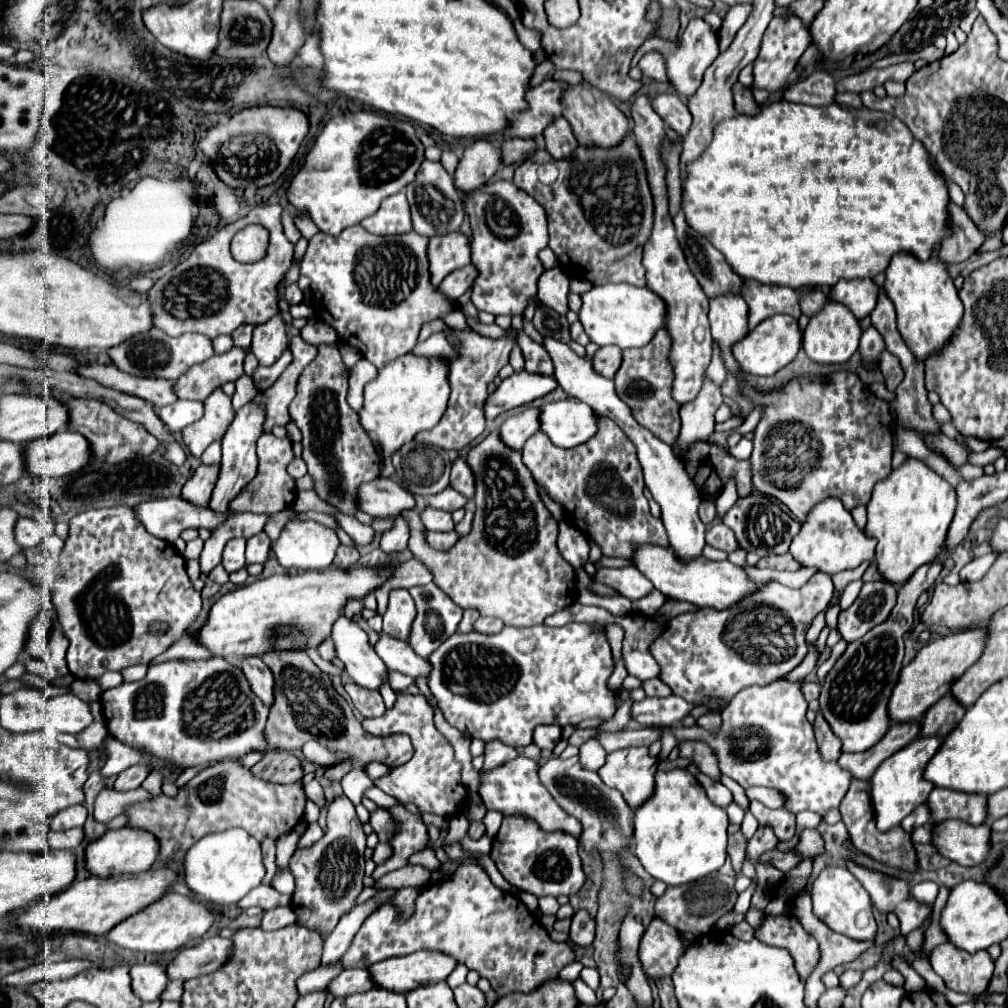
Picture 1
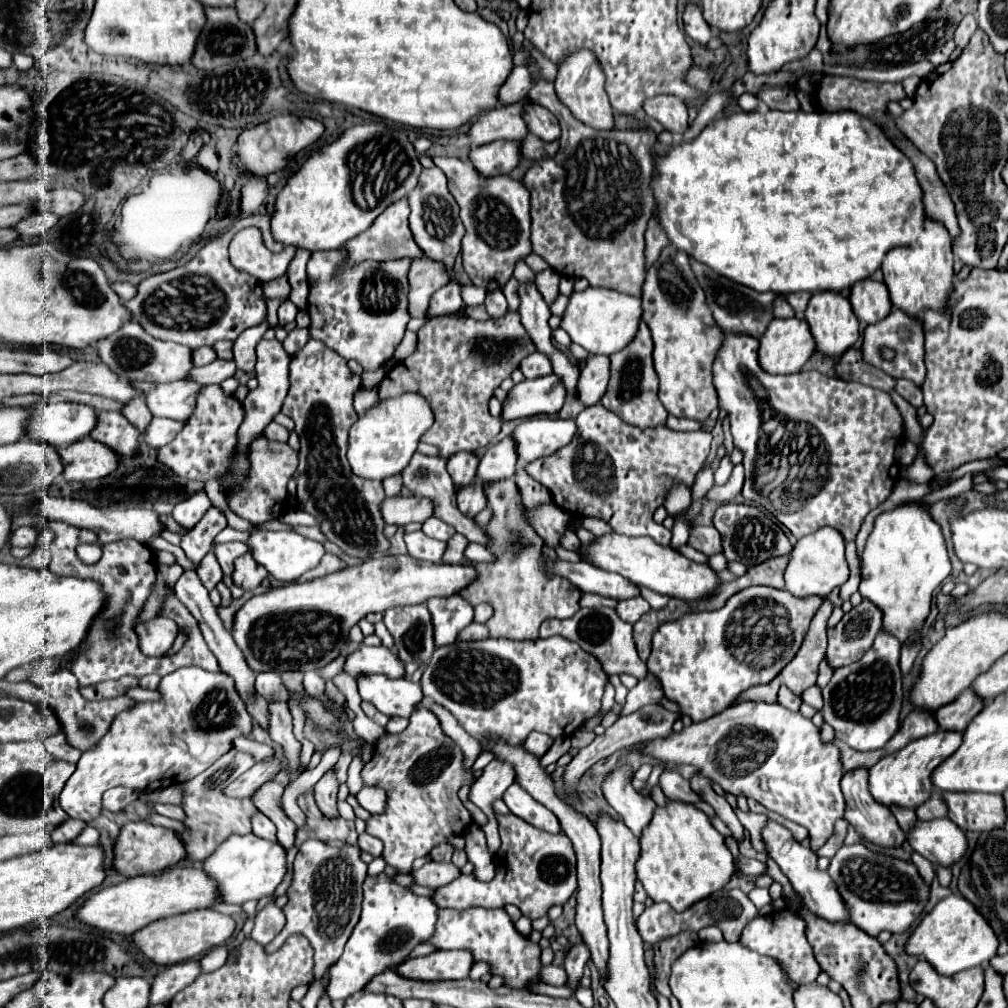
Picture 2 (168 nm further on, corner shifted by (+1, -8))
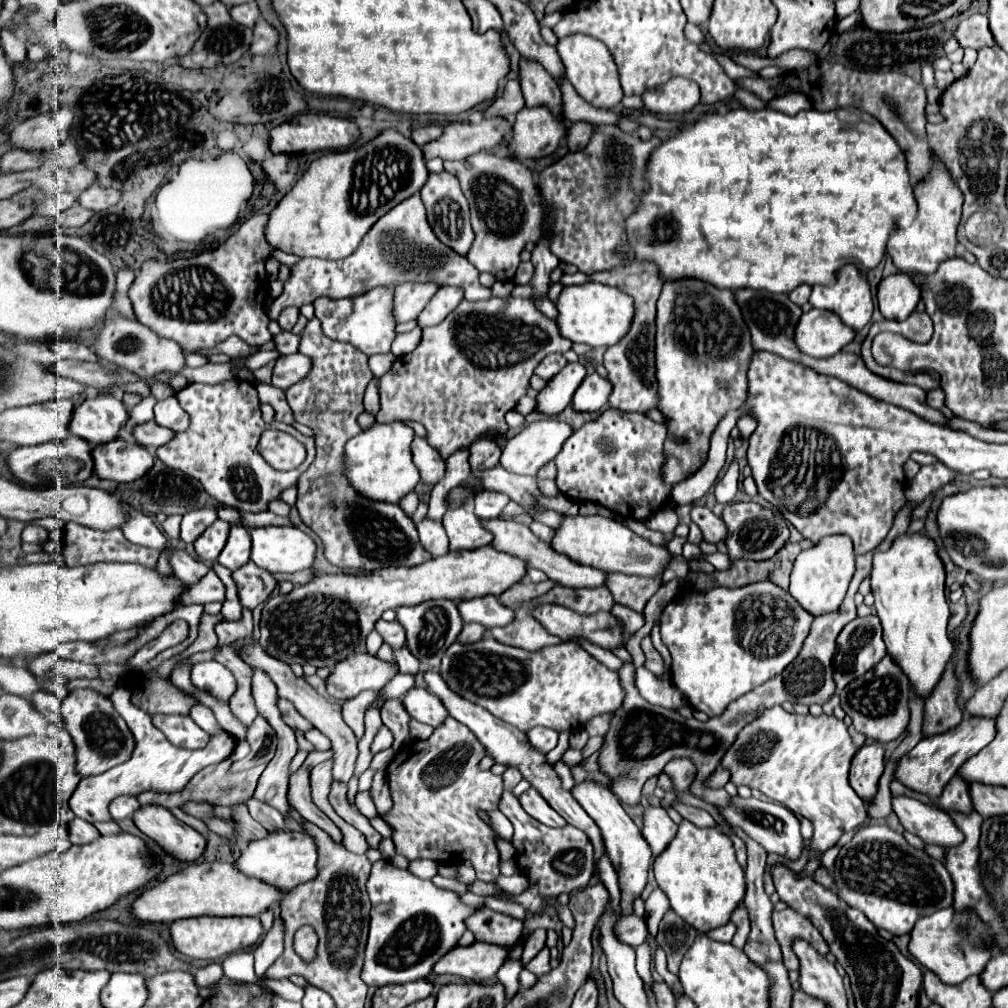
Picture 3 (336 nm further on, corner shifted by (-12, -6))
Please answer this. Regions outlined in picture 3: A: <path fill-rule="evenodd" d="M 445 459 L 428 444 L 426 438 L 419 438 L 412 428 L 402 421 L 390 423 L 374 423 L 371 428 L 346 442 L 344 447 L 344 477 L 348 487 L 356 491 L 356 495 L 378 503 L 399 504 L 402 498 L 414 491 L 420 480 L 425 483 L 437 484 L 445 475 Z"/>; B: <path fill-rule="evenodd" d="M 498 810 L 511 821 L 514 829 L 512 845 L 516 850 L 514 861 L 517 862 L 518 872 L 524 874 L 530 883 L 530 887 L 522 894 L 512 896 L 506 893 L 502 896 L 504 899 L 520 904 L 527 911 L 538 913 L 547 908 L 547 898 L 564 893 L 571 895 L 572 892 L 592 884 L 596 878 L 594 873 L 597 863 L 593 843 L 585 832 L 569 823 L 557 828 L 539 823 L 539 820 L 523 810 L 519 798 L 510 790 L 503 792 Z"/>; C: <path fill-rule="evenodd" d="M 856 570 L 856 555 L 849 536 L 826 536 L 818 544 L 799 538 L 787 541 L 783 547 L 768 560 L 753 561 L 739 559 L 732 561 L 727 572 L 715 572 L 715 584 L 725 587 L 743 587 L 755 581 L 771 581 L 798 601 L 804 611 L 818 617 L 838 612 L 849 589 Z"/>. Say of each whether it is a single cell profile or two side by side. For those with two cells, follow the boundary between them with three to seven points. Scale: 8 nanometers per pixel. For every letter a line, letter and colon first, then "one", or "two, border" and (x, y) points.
A: two, border (415, 435), (410, 441), (410, 454), (420, 479)
B: one
C: two, border (814, 545), (804, 549), (796, 556), (789, 575), (788, 590)

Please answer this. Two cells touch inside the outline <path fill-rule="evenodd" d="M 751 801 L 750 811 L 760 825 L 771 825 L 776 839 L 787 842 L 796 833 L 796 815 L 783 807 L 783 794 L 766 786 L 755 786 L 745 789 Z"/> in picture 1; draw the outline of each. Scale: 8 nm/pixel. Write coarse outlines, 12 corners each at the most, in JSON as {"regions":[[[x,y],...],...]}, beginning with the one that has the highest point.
{"regions":[[[752,786],[745,792],[773,810],[783,807],[783,794],[766,786]],[[757,800],[750,811],[760,825],[771,825],[776,839],[787,842],[796,833],[796,815],[773,810]]]}

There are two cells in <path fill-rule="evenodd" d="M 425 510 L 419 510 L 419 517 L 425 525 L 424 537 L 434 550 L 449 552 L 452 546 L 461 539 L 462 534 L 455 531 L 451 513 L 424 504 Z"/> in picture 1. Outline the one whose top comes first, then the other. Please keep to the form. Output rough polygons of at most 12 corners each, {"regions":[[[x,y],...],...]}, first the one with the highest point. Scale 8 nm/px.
{"regions":[[[424,504],[419,517],[426,530],[455,529],[451,513]],[[455,529],[449,532],[424,530],[424,537],[434,550],[449,552],[461,539]]]}

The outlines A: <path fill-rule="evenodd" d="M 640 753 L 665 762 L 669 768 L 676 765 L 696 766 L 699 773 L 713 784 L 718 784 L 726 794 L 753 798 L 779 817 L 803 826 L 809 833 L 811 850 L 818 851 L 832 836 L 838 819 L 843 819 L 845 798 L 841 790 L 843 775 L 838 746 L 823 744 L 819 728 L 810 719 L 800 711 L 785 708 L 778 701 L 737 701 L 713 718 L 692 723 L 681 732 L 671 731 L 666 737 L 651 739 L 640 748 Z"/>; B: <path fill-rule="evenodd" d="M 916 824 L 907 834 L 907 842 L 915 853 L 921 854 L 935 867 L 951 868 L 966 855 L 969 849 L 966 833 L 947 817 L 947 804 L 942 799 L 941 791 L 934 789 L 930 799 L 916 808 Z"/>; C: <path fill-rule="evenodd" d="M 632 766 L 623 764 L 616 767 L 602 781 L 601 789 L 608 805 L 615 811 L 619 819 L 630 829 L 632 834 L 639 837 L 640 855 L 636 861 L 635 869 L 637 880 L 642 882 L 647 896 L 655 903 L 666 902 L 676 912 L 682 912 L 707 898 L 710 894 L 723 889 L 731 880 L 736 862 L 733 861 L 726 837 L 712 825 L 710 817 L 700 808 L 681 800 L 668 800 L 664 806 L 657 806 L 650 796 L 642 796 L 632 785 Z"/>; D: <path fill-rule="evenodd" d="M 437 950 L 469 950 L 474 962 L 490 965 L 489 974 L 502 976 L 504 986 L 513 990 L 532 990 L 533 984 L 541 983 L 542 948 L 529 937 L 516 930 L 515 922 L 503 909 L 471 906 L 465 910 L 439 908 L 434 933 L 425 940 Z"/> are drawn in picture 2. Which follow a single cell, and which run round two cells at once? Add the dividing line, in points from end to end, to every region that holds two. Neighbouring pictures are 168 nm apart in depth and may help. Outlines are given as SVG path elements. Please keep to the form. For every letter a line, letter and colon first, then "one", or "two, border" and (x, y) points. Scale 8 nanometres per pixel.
A: one
B: two, border (946, 817), (931, 819), (916, 821)
C: two, border (657, 806), (653, 810), (651, 818), (640, 832), (639, 837)
D: one

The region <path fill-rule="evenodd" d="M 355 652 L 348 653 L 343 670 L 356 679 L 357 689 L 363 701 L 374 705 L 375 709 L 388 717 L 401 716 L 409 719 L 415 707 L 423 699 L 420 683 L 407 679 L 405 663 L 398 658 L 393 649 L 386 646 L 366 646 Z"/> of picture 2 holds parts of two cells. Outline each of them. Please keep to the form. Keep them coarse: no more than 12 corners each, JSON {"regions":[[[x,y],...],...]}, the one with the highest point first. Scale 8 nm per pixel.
{"regions":[[[366,646],[348,653],[343,670],[405,678],[393,649]],[[359,674],[363,701],[388,717],[409,719],[420,683]]]}

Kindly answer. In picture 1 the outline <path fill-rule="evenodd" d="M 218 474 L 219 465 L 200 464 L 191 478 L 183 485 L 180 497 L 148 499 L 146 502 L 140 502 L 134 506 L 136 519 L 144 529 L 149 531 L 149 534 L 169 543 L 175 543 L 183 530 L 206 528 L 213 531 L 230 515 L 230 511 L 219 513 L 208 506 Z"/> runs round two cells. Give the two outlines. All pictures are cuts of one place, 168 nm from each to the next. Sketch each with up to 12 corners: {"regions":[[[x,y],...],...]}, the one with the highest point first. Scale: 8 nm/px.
{"regions":[[[200,464],[180,497],[207,506],[219,465]],[[183,497],[136,504],[149,534],[175,543],[183,530],[222,525],[219,513]]]}

